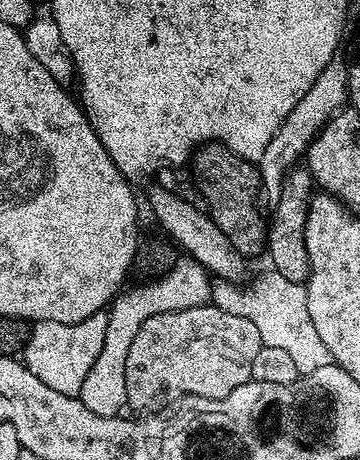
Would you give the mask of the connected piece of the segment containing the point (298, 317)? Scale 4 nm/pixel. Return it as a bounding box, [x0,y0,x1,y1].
[211,270,332,374]

